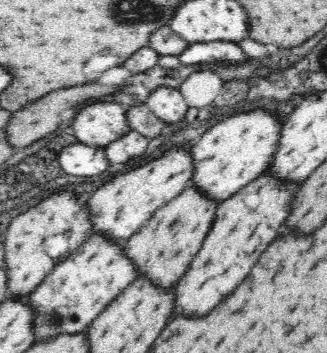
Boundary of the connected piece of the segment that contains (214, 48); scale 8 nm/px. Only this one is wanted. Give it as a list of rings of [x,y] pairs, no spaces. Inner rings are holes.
[[[201,42],[191,44],[178,58],[181,64],[241,64],[251,62],[238,44],[233,42]]]

